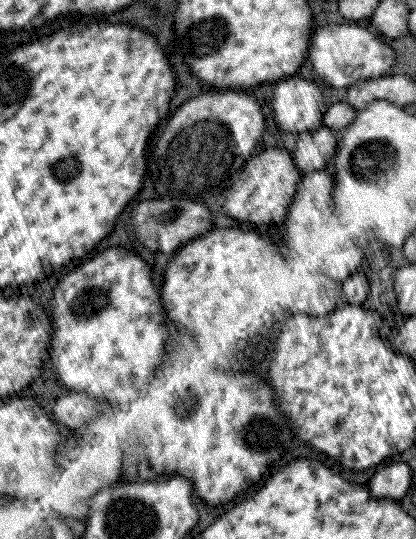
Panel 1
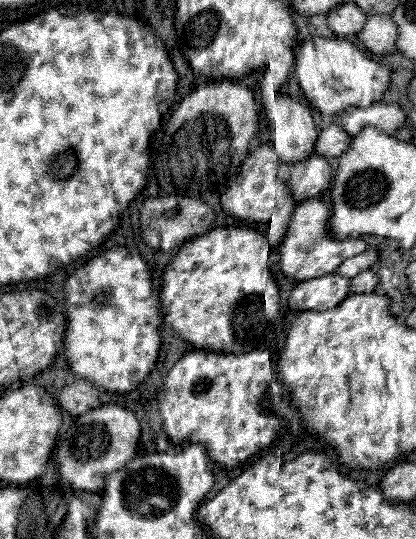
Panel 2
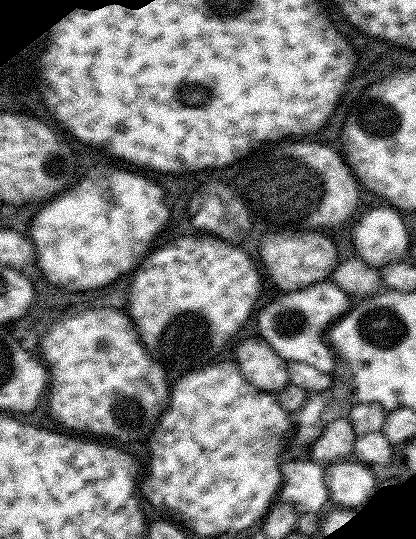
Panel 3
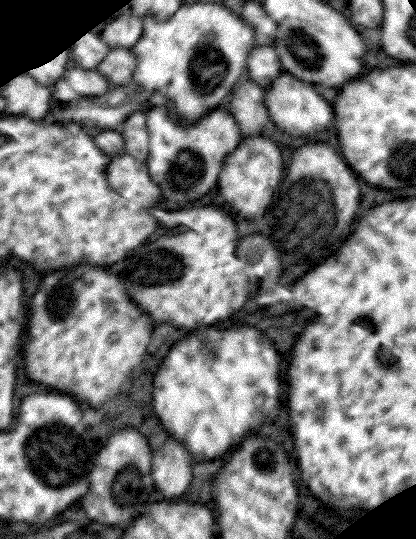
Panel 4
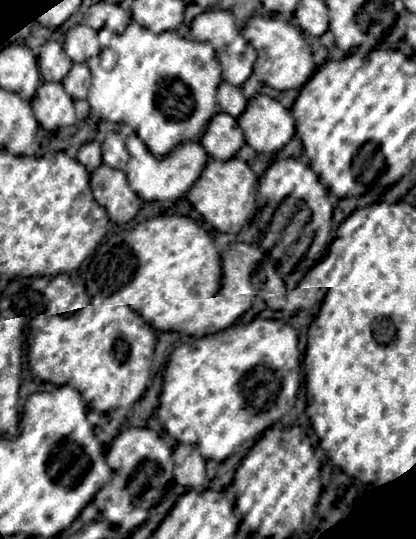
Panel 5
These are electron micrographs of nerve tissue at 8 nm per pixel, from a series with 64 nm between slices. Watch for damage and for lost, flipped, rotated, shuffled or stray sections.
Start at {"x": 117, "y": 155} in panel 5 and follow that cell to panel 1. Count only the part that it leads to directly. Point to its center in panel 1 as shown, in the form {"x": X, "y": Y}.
{"x": 338, "y": 266}

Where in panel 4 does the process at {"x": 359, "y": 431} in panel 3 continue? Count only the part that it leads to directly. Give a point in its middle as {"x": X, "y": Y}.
{"x": 117, "y": 68}

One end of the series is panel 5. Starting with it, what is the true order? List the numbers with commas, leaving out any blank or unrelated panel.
5, 1, 2, 3, 4

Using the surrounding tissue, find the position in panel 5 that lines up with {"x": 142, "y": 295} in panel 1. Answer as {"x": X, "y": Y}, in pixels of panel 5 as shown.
{"x": 238, "y": 342}

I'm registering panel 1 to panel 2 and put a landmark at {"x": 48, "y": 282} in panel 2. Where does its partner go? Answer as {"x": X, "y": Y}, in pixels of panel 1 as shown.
{"x": 37, "y": 285}

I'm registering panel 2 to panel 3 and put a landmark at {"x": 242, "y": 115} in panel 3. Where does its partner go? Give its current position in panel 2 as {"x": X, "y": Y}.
{"x": 112, "y": 138}

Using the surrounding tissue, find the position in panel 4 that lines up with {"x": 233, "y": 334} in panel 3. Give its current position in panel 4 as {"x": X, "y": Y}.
{"x": 182, "y": 233}

